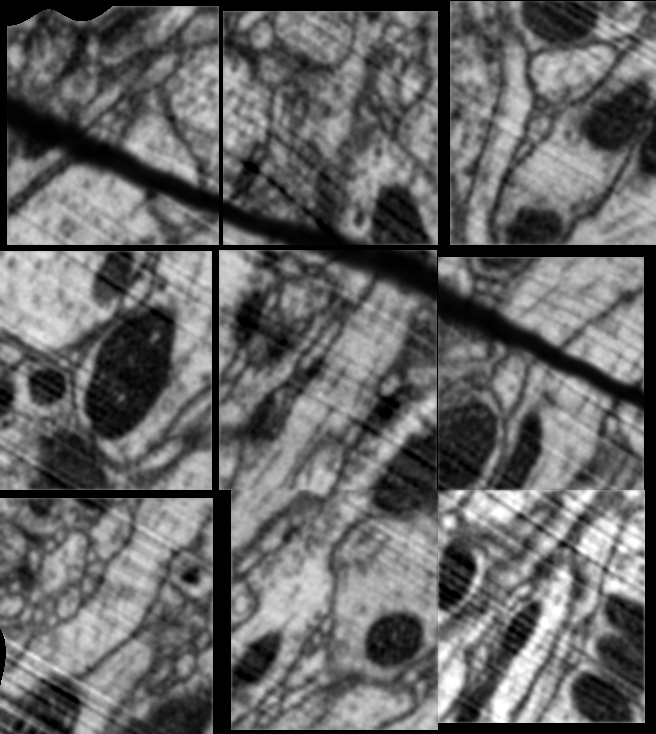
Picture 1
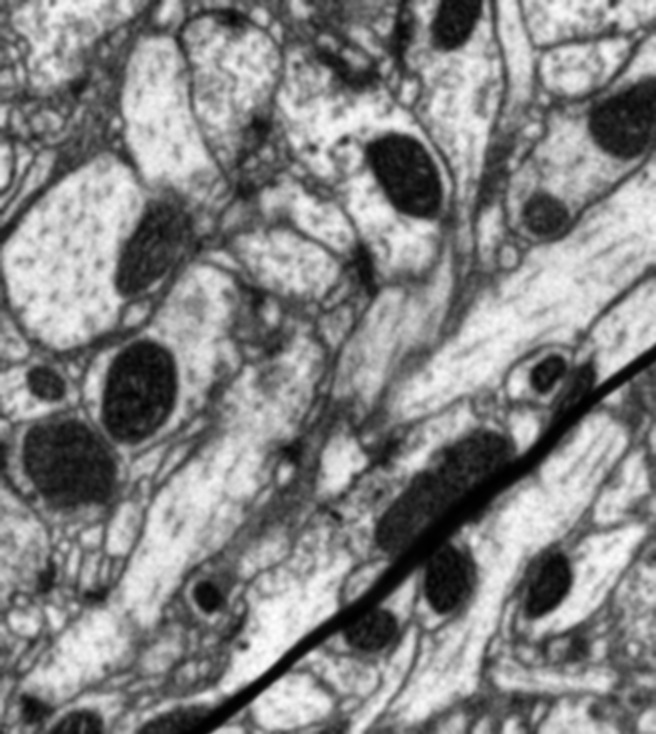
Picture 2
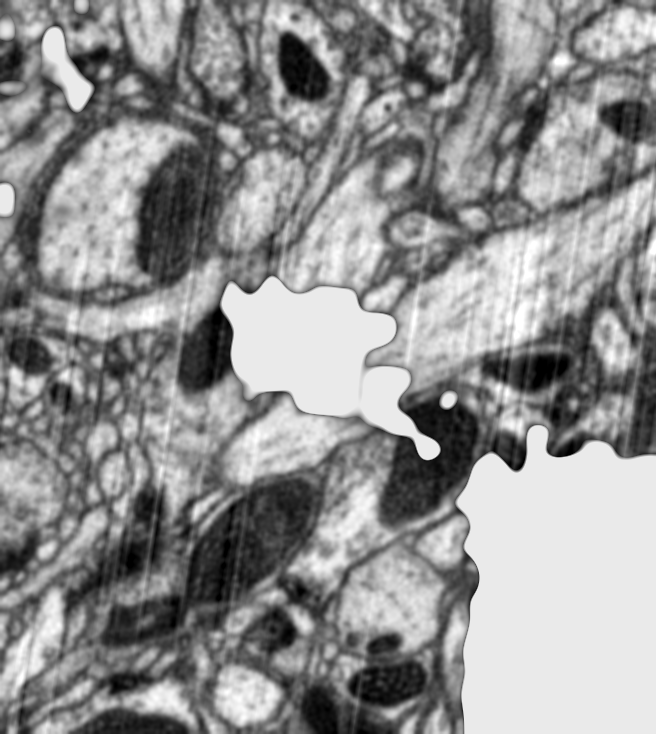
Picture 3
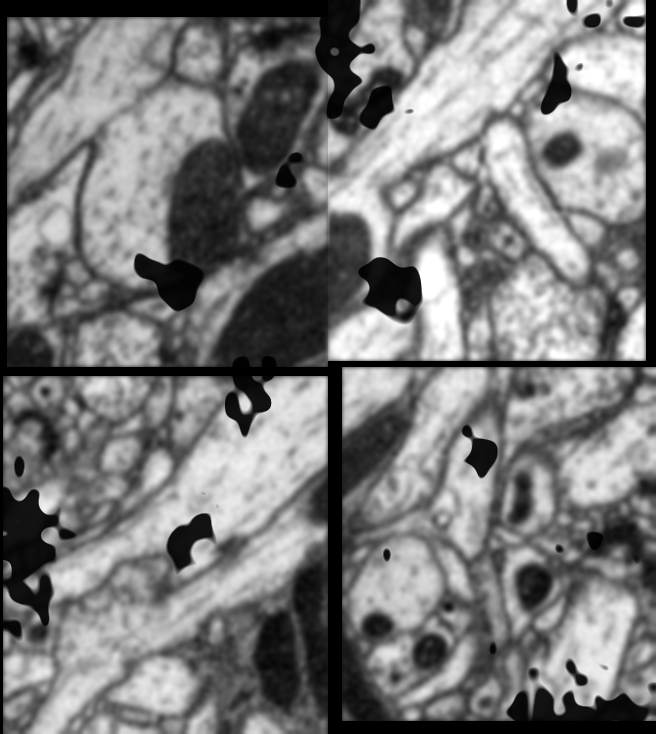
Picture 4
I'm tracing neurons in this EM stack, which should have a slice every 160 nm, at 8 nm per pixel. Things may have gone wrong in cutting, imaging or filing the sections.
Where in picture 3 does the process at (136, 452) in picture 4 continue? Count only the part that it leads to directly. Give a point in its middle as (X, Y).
(114, 474)

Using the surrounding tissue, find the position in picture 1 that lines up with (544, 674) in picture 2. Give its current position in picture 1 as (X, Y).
(544, 669)

